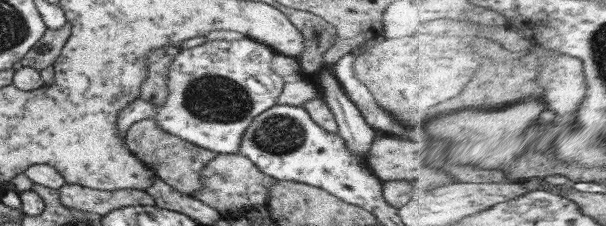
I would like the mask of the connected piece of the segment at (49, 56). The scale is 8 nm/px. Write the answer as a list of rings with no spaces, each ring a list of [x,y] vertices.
[[[64,22],[58,31],[46,30],[44,35],[19,60],[21,66],[30,66],[36,71],[53,64],[62,45],[68,39],[70,24]]]

